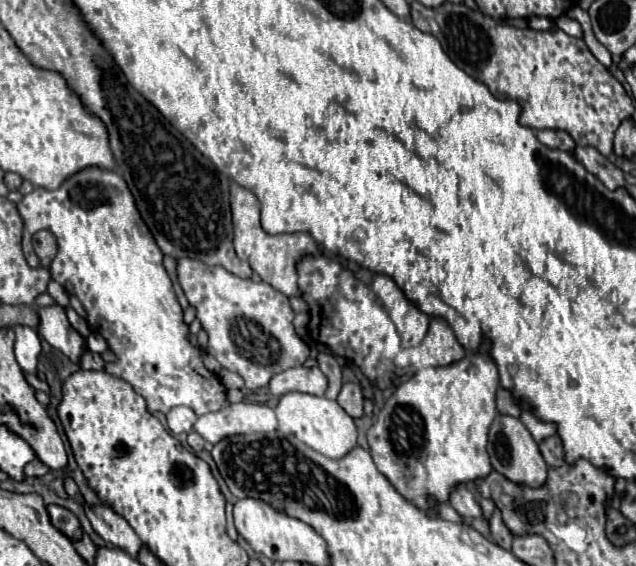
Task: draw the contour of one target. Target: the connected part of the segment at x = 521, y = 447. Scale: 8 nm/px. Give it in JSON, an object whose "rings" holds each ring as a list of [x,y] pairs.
{"rings":[[[497,415],[491,429],[489,429],[489,445],[487,445],[491,465],[497,473],[501,473],[505,479],[527,485],[527,487],[543,487],[547,481],[547,465],[543,461],[543,455],[537,447],[537,443],[531,439],[529,431],[523,427],[523,423],[509,415]]]}

